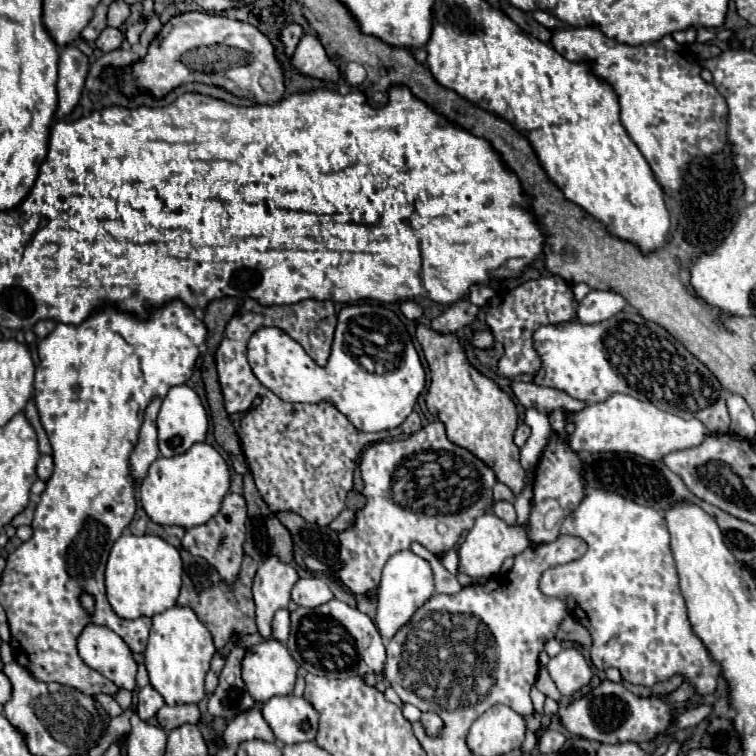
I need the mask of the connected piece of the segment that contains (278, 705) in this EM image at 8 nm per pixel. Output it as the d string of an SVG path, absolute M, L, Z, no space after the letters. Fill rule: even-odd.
M274 696L262 706L262 716L282 744L312 742L318 734L318 712L306 698Z

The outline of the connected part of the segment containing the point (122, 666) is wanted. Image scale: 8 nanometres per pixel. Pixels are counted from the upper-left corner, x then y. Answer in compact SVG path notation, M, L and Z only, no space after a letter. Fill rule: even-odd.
M86 626L78 638L78 654L90 668L98 670L118 688L136 690L138 664L128 644L116 632L104 626Z

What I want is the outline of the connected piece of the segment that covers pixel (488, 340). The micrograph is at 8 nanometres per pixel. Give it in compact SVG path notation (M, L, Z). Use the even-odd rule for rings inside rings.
M474 330L470 342L474 346L478 346L478 348L490 348L492 346L492 340L494 340L494 336L492 336L490 330Z

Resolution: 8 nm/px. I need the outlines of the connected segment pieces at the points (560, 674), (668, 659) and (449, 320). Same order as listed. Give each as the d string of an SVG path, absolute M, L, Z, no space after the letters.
M566 648L558 656L550 658L548 672L564 696L574 696L592 680L590 666L586 664L584 656L574 648Z
M590 490L580 506L564 520L560 534L578 536L588 544L588 552L568 564L548 568L540 578L540 588L546 596L562 600L574 618L588 628L592 636L590 660L598 670L618 668L622 678L630 684L654 686L656 682L666 682L674 674L690 680L696 694L712 694L720 668L710 660L700 638L692 634L686 604L680 594L676 564L670 550L670 534L664 516L654 510L640 506L620 494Z
M462 298L462 300L452 304L442 316L432 320L430 328L440 332L440 334L452 334L458 328L470 324L474 320L476 312L478 312L478 306L474 306L468 298Z

